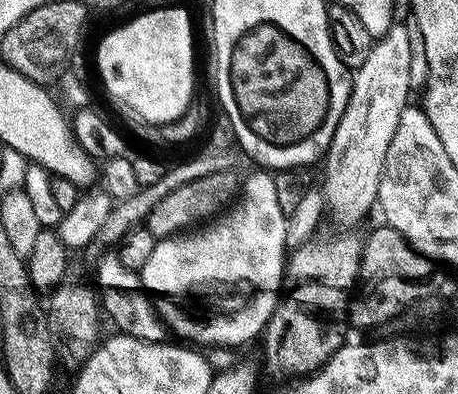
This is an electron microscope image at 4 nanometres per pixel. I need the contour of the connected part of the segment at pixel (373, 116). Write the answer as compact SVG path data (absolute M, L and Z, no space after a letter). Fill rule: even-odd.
M396 25L383 39L376 42L369 61L354 72L351 88L351 104L333 137L331 150L325 156L327 180L321 184L326 197L326 210L340 223L340 228L355 229L355 226L372 210L376 210L381 189L381 177L385 173L385 157L397 127L401 125L401 113L412 102L410 85L412 50L410 33L406 26Z

